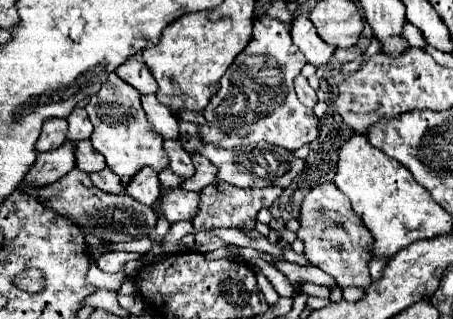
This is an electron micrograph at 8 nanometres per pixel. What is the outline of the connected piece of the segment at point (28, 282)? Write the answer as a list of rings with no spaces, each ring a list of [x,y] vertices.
[[[28,270],[28,272],[20,274],[20,276],[16,278],[16,282],[18,282],[18,288],[28,290],[28,292],[42,290],[42,280],[40,280],[40,272],[38,272],[38,270]]]

